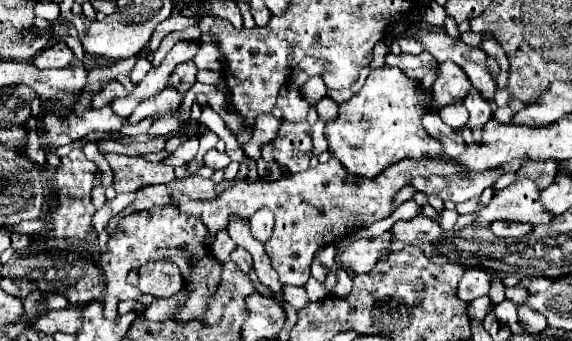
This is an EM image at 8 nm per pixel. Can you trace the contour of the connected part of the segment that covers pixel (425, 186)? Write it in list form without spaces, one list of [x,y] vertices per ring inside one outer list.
[[[491,169],[491,171],[479,171],[471,173],[471,177],[413,177],[409,179],[409,187],[415,191],[421,191],[425,195],[437,195],[443,201],[453,201],[453,203],[465,203],[473,197],[479,197],[485,187],[491,187],[495,179],[501,175],[501,169]]]

